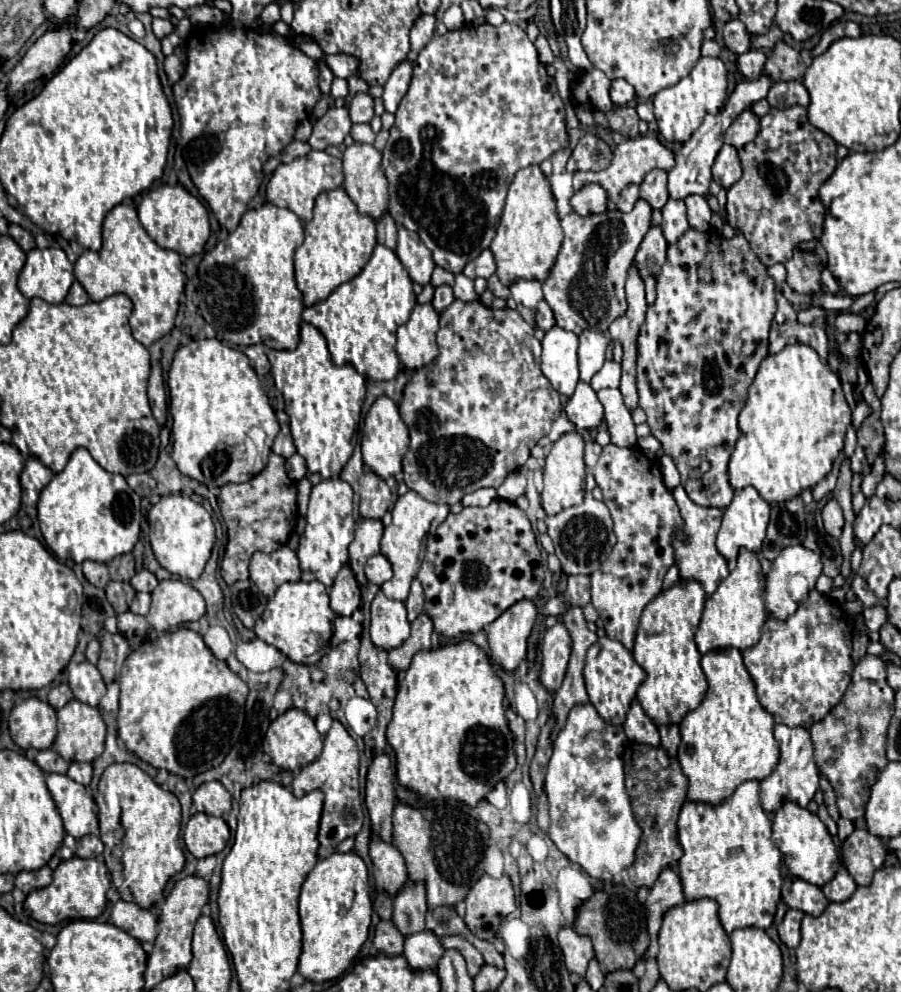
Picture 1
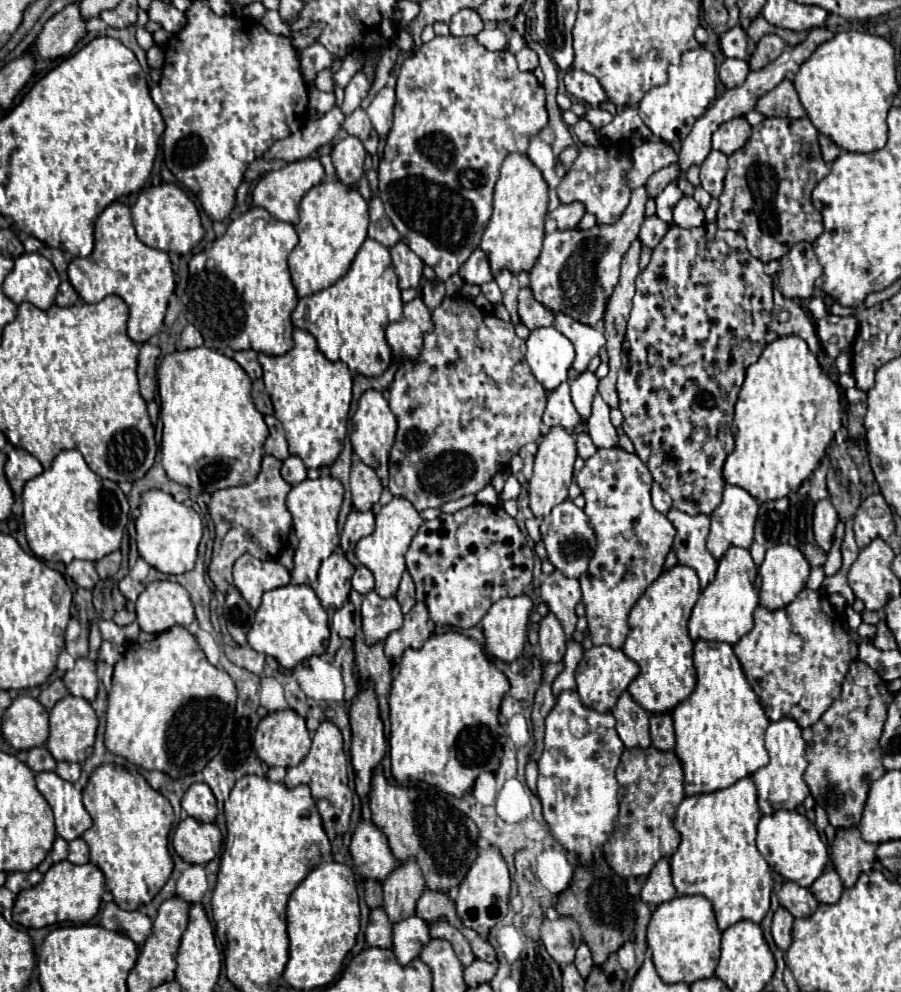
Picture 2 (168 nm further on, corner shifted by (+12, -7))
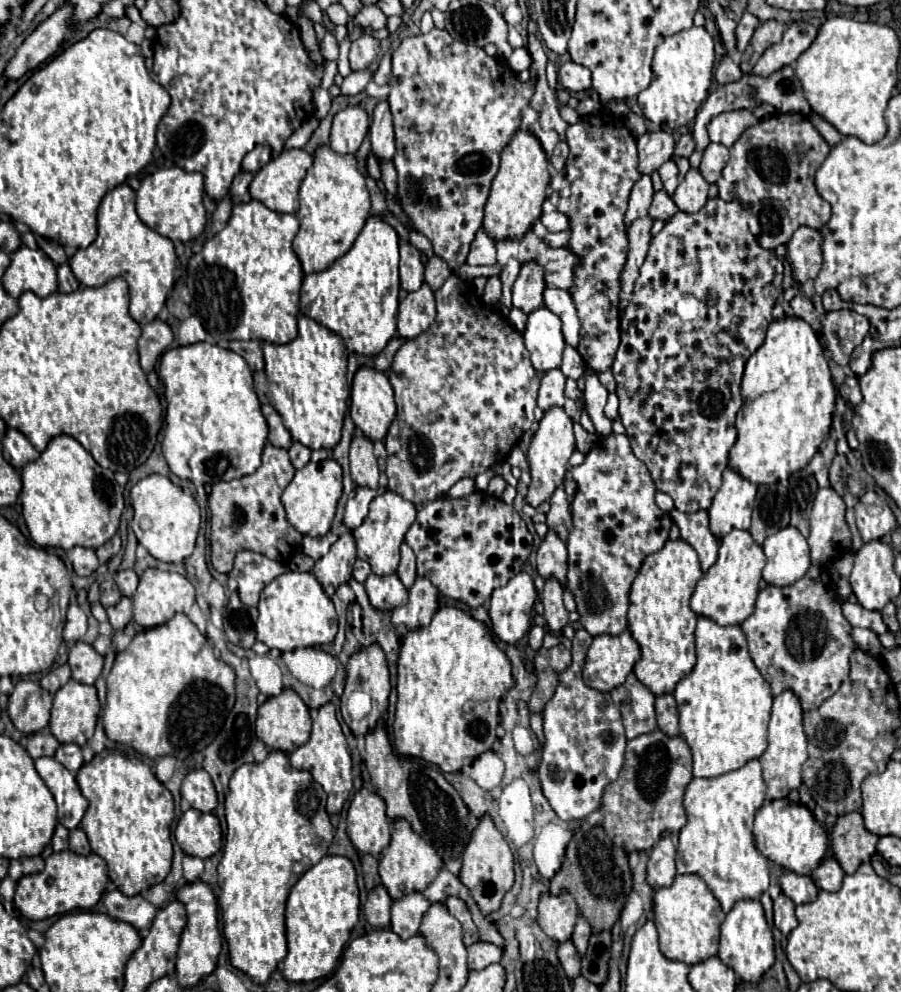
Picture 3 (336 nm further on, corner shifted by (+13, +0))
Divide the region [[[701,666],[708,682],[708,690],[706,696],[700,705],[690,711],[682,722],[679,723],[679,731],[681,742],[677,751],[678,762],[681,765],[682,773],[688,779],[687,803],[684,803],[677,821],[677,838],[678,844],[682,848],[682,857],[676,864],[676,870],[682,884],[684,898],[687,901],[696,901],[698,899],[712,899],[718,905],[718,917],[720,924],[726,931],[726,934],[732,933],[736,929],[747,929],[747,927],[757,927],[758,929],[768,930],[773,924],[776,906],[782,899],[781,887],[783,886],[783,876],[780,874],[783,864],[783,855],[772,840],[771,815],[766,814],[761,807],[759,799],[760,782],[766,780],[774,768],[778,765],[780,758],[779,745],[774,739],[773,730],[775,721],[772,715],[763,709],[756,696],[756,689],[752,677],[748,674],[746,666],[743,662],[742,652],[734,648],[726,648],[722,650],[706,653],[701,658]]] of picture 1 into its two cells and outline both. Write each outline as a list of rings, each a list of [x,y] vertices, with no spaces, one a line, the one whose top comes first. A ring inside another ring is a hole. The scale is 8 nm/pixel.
[[[726,648],[706,653],[701,658],[701,666],[708,682],[708,690],[702,703],[679,723],[681,742],[677,758],[682,773],[688,779],[687,800],[716,807],[726,801],[744,781],[766,780],[778,765],[780,751],[773,735],[775,721],[758,702],[754,682],[744,665],[742,652]]]
[[[744,781],[726,801],[716,807],[687,800],[677,821],[678,844],[683,854],[675,868],[680,876],[684,898],[686,902],[698,899],[712,899],[716,902],[719,921],[726,934],[747,927],[768,930],[773,924],[776,906],[782,899],[780,890],[783,876],[780,868],[783,855],[772,840],[771,815],[763,811],[759,791],[759,781]]]

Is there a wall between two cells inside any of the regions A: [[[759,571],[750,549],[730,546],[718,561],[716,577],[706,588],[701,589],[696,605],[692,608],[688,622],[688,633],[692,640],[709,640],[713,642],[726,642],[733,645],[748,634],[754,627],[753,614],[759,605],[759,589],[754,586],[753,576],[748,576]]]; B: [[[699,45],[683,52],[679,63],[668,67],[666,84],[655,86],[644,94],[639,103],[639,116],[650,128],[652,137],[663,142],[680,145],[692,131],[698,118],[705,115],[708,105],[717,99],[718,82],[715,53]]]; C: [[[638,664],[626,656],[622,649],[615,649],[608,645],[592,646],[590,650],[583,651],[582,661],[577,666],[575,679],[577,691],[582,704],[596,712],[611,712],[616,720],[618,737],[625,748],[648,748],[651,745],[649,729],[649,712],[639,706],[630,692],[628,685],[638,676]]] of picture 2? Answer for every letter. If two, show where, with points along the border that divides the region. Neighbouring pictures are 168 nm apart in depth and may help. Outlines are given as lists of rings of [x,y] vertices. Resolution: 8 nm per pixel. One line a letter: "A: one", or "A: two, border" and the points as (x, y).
A: one
B: one
C: two, border (626, 691), (617, 698), (611, 711)

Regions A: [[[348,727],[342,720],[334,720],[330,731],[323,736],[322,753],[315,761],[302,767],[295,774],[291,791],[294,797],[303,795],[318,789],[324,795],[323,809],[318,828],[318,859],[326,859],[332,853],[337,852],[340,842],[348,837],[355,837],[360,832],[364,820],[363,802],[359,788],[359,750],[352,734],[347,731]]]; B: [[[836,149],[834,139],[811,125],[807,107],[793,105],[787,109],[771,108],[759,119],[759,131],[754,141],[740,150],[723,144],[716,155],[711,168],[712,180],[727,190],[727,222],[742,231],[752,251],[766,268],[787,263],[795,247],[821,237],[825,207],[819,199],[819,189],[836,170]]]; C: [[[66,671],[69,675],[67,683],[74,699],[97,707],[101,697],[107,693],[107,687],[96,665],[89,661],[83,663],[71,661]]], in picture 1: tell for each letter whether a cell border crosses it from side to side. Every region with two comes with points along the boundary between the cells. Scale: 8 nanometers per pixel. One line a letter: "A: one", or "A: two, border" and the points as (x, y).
A: one
B: two, border (737, 150), (742, 172), (737, 180), (726, 189)
C: one

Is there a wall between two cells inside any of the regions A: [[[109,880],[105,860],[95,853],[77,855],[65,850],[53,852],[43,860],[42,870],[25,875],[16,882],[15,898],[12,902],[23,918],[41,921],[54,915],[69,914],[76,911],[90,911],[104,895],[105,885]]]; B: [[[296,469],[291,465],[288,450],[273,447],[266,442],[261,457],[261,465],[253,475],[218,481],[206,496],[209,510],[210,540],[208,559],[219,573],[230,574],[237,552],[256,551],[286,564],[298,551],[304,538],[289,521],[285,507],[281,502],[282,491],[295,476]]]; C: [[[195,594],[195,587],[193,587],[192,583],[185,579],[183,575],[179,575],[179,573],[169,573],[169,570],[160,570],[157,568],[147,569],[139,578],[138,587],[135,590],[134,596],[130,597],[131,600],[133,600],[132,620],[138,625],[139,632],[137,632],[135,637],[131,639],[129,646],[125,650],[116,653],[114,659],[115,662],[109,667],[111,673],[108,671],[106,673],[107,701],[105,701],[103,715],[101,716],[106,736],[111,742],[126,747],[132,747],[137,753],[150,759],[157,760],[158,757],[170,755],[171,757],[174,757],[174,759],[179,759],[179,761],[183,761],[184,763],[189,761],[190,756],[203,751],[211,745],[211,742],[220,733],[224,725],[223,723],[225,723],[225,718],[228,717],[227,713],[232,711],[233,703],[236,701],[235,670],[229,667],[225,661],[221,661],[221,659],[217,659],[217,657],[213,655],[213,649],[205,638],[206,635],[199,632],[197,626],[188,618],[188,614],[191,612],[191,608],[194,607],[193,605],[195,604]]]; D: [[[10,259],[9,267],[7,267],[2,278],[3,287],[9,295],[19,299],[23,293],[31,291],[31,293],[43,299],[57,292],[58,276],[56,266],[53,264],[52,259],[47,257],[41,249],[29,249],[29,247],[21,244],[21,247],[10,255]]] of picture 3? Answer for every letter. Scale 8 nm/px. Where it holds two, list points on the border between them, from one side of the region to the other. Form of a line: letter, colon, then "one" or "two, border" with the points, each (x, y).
A: one
B: one
C: two, border (187, 615), (183, 612), (177, 612), (161, 624), (139, 629)
D: one

